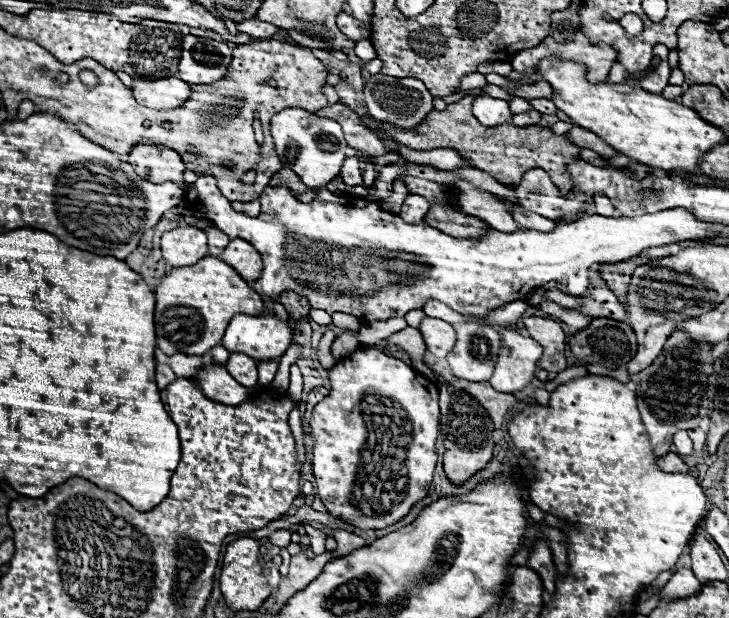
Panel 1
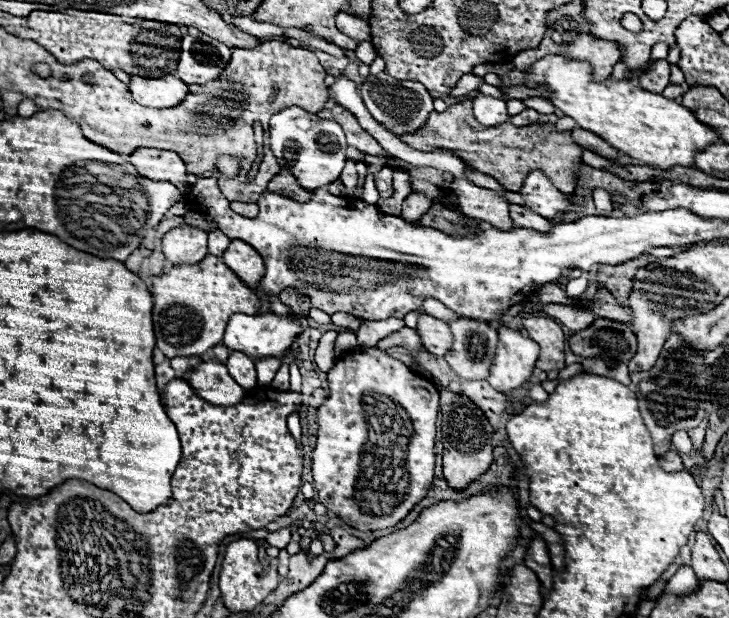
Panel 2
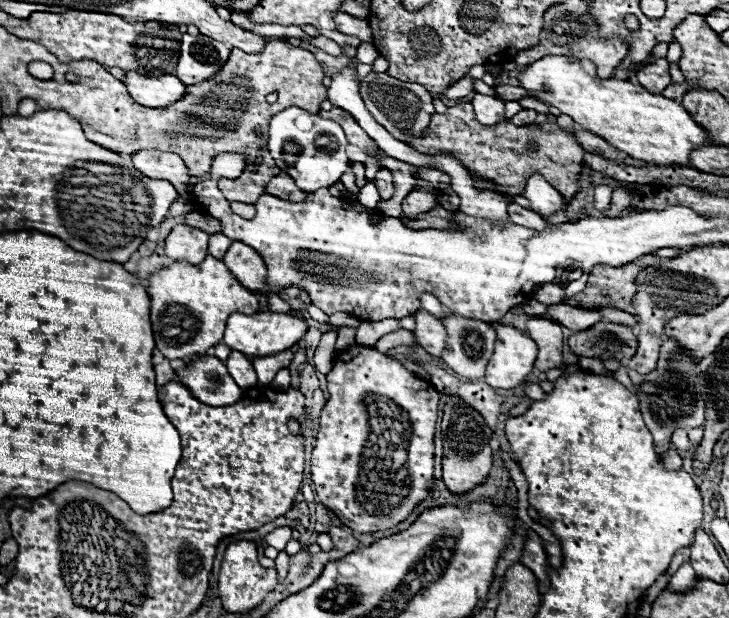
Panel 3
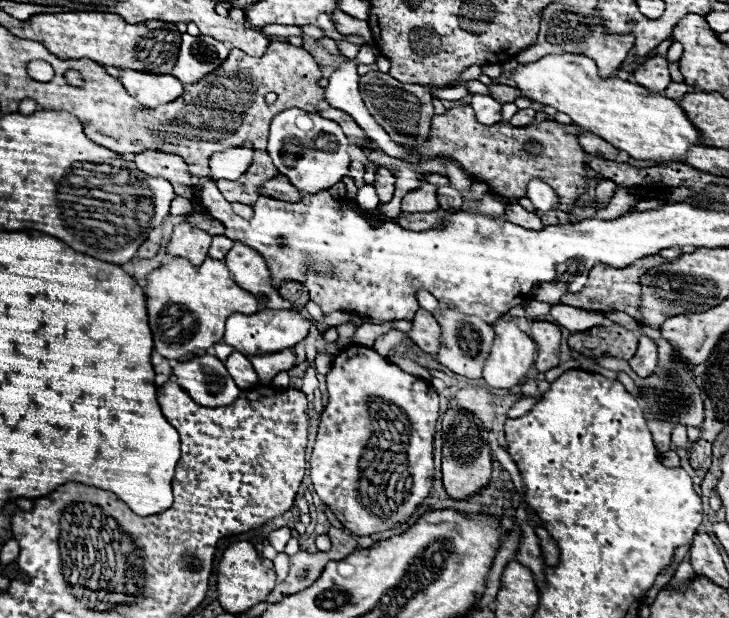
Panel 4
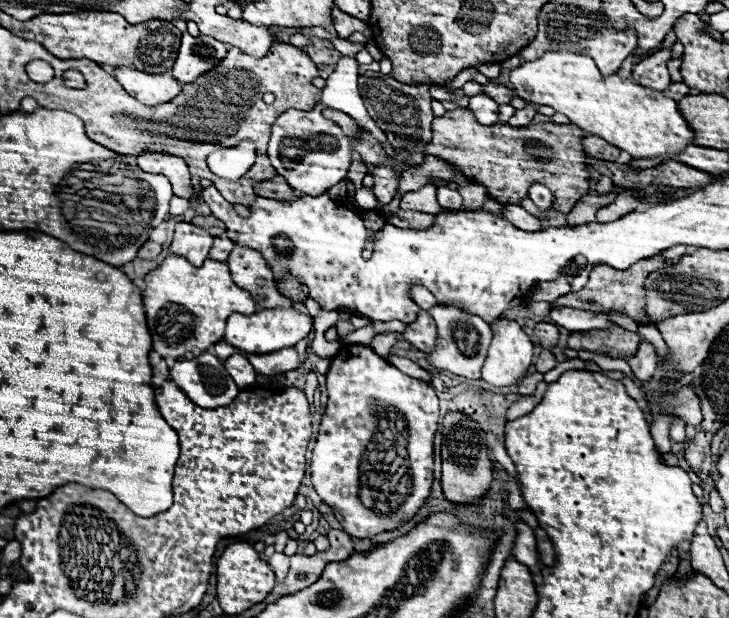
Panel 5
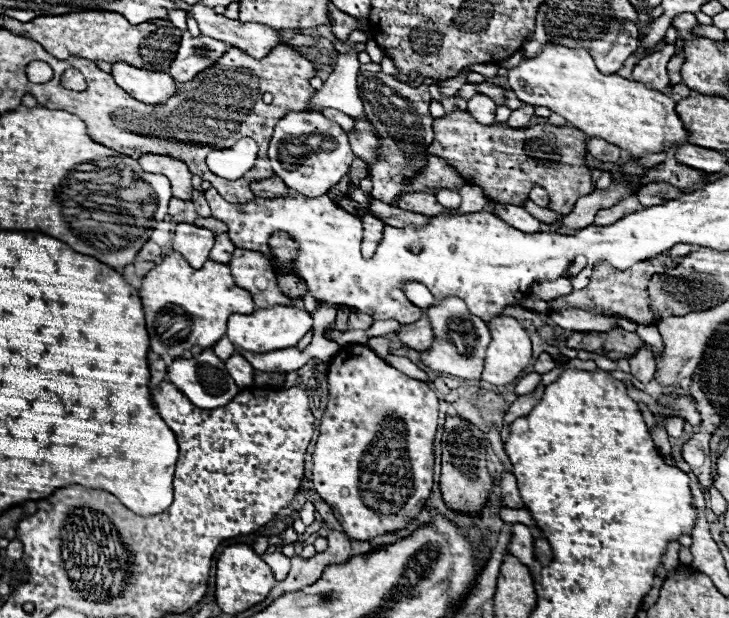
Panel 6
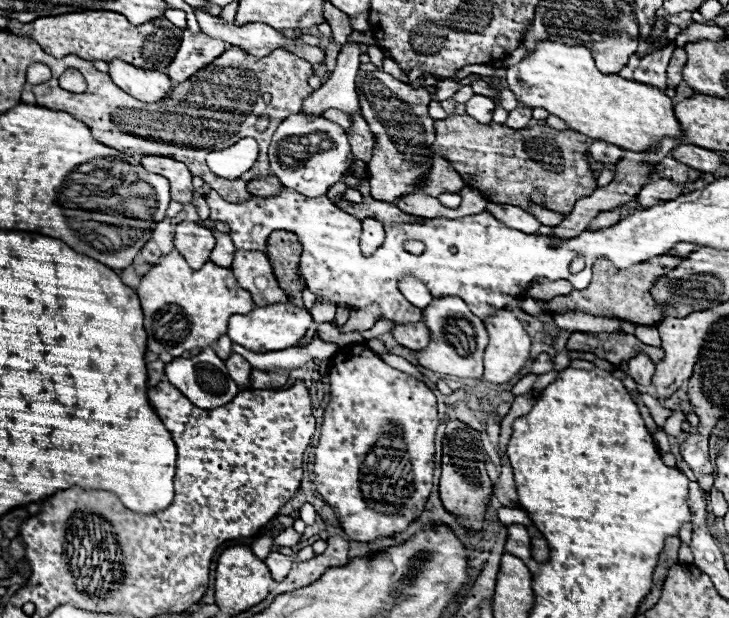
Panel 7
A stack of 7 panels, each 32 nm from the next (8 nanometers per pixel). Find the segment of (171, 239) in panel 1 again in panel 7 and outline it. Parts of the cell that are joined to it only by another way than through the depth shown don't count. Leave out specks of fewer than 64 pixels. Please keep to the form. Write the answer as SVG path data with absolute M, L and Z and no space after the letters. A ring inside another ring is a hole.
M180 222L176 224L174 248L186 258L186 262L198 270L210 260L210 252L216 246L214 232L196 224L196 222Z

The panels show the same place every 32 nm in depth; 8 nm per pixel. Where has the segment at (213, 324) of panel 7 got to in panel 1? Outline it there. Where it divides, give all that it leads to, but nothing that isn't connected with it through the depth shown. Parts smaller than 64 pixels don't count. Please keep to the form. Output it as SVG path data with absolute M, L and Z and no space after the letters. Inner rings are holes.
M206 256L194 266L172 268L170 274L156 280L156 288L152 292L156 296L156 342L168 356L202 356L220 344L234 314L262 314L262 298L238 276L234 268L214 256Z

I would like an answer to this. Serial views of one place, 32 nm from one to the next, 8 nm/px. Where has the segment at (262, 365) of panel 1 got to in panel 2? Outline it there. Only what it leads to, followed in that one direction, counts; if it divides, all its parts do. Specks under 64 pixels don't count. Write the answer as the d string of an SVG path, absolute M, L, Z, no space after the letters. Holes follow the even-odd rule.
M272 356L272 358L258 358L256 370L258 370L258 383L261 385L268 385L272 382L278 368L282 366L282 358L284 356Z

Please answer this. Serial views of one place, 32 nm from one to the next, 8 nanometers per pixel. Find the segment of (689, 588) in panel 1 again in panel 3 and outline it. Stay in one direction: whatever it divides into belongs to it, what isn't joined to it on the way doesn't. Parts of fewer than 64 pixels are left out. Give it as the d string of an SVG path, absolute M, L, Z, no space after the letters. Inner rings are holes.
M684 562L684 564L676 570L676 574L672 576L672 580L670 580L670 584L668 584L668 590L672 590L672 592L690 590L690 588L694 586L694 582L696 582L694 570L692 570L692 566L690 566L688 562Z

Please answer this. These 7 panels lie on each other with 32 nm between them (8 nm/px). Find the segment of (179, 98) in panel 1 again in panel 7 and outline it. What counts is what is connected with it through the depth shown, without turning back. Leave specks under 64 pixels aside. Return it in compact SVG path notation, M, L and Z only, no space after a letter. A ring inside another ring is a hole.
M110 60L108 76L118 88L142 102L158 102L172 90L172 82L166 74L136 68L124 60Z

